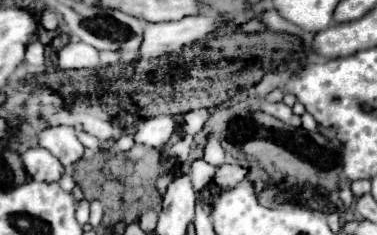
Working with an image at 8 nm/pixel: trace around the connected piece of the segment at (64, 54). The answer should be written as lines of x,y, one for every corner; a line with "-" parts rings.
68,43
58,51
58,67
60,69
96,69
100,67
98,51
88,43

